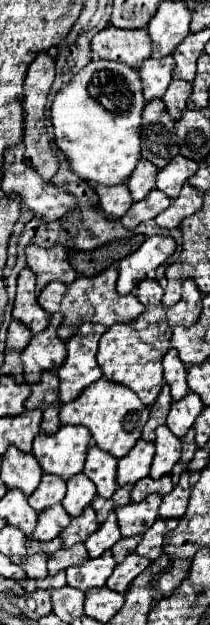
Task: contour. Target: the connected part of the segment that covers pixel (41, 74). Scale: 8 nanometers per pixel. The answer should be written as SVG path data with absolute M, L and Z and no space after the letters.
M39 54L27 68L25 84L23 84L23 116L25 116L25 128L23 128L23 142L25 142L25 162L47 182L57 172L57 158L53 156L51 144L49 144L49 130L45 126L45 102L47 92L55 78L55 60L49 54Z

